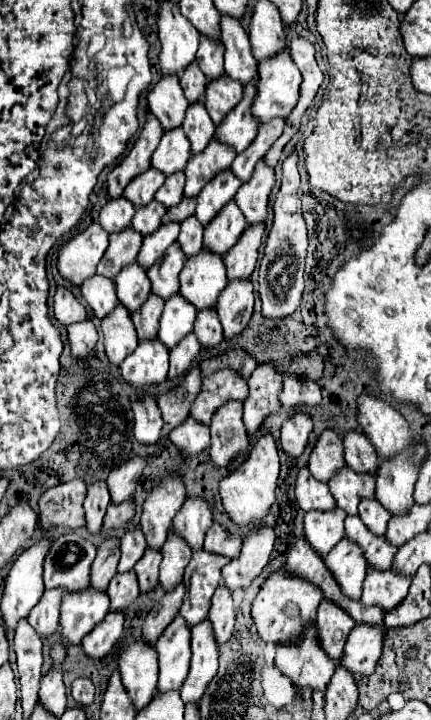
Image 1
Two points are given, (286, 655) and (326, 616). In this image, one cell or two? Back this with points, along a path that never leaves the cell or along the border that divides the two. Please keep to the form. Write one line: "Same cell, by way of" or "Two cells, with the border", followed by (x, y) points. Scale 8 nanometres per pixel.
Two cells, with the border (314, 623), (319, 646), (336, 663)

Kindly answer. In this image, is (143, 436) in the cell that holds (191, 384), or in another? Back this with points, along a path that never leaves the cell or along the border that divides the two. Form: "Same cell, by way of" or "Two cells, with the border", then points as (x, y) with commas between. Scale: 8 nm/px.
Two cells, with the border (156, 400), (156, 403), (158, 404), (159, 410), (161, 411), (164, 420), (164, 426), (162, 429), (163, 440)

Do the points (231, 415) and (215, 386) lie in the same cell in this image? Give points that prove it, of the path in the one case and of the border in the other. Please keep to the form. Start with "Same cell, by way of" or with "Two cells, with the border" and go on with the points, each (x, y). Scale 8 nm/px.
Two cells, with the border (210, 426), (213, 414), (217, 412), (219, 408), (222, 408), (223, 406), (225, 406), (225, 404), (228, 404), (232, 401), (239, 401), (243, 403)

